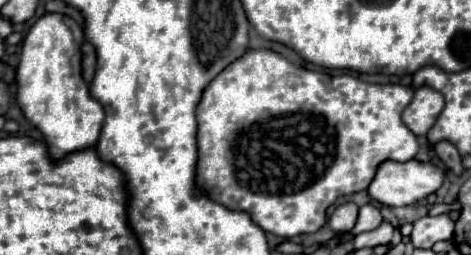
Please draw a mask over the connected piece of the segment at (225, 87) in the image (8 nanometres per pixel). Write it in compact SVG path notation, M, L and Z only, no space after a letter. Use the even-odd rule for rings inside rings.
M249 49L243 57L233 61L229 67L225 67L205 89L201 95L201 101L197 105L197 187L203 189L213 201L221 203L223 207L231 211L245 211L251 215L253 223L257 223L263 231L269 231L273 235L279 235L283 239L291 239L301 233L313 233L325 223L325 211L329 205L333 205L339 197L351 195L357 191L363 191L369 187L373 179L373 171L377 163L383 159L393 161L409 161L417 155L417 137L403 125L401 113L413 99L413 89L403 85L375 85L365 83L359 76L352 73L329 74L321 71L313 71L299 65L293 65L283 55L271 51L271 49Z

